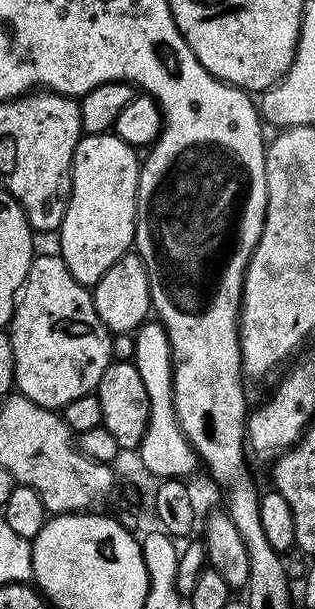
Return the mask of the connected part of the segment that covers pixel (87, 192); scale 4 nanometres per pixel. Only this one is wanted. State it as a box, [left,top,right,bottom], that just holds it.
[56,132,138,288]

